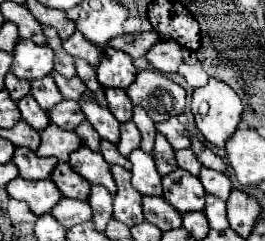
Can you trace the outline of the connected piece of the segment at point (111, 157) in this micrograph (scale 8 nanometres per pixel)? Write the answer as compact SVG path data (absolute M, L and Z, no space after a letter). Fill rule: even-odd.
M102 140L102 142L100 142L100 154L104 156L104 160L106 160L108 164L118 164L118 166L124 166L126 170L130 170L130 160L124 158L122 154L118 154L116 144L110 144L108 140Z

